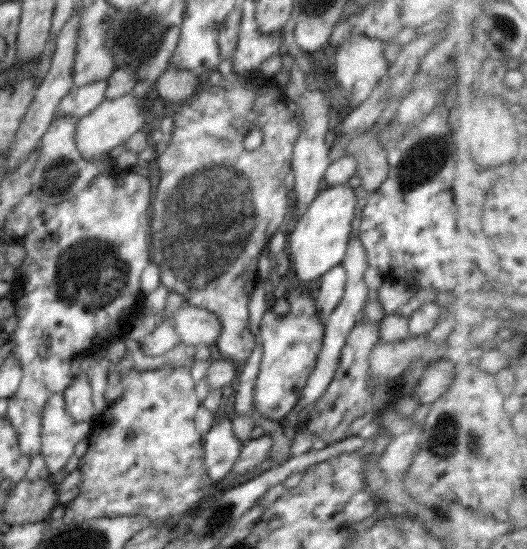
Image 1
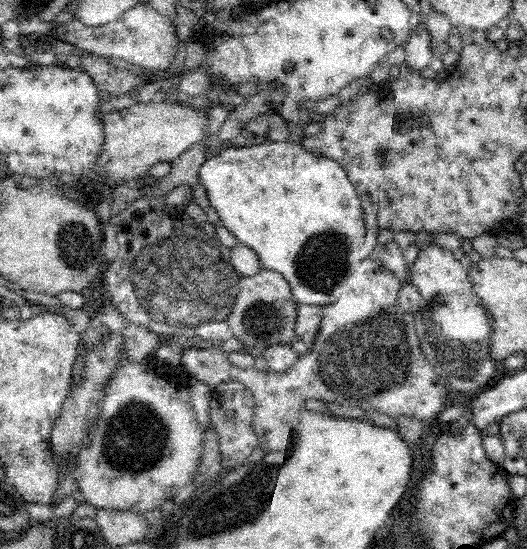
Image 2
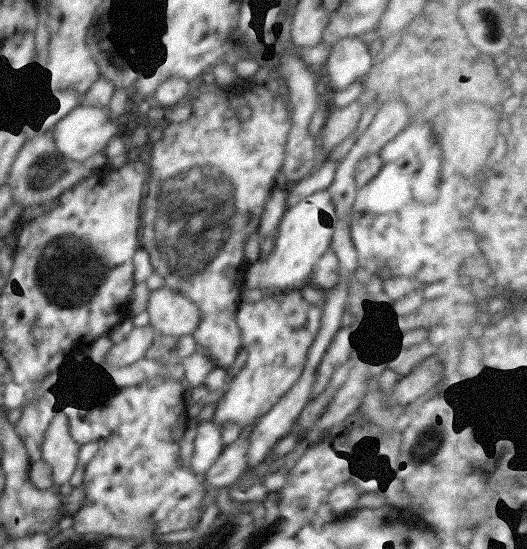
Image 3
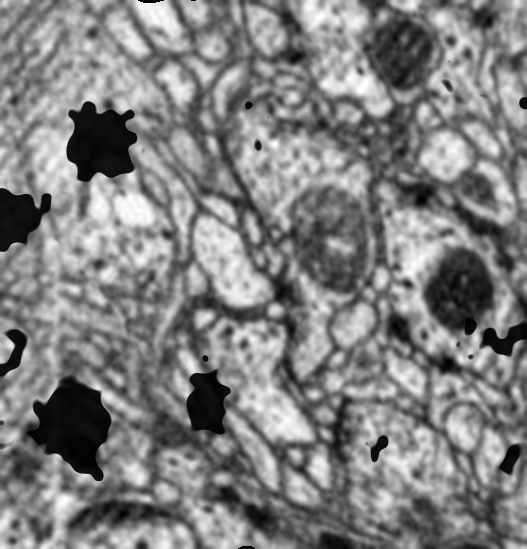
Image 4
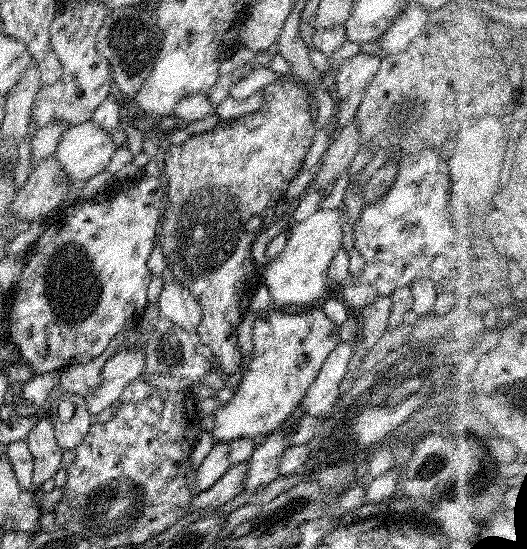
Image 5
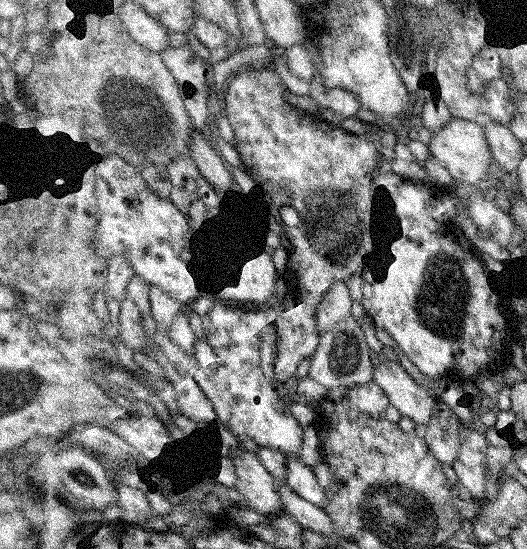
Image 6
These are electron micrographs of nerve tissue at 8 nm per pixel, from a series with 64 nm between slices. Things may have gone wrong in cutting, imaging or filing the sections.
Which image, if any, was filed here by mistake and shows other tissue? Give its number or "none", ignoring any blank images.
2

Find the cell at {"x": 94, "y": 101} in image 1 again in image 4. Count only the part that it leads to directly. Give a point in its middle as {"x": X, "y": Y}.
{"x": 477, "y": 132}

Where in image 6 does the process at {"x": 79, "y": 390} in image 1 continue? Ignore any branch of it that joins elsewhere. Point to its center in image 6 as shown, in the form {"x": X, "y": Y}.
{"x": 443, "y": 444}

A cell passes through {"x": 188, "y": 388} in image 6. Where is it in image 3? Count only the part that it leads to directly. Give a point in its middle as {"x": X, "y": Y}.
{"x": 339, "y": 351}

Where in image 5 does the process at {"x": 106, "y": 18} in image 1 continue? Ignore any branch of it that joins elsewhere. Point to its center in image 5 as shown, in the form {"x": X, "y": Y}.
{"x": 87, "y": 79}

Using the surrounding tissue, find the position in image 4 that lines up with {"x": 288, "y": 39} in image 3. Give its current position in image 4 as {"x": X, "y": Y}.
{"x": 235, "y": 56}

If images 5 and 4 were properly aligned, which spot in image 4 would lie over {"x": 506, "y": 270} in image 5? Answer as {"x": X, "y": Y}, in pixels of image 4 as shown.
{"x": 11, "y": 260}

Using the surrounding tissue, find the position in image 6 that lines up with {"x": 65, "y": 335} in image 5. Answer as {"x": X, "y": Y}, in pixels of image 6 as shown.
{"x": 447, "y": 343}

